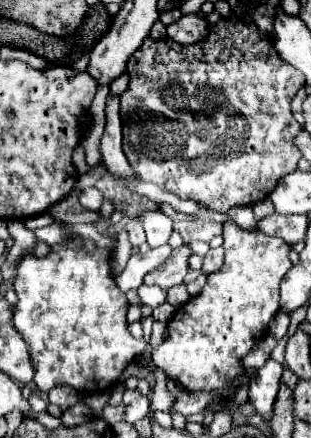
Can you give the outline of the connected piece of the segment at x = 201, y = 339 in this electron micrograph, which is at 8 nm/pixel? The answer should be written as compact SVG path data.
M225 222L225 226L233 226L225 232L225 264L219 272L209 274L203 290L189 298L185 306L177 310L173 320L167 326L167 340L153 350L153 362L173 380L183 384L183 388L193 392L211 392L217 390L223 396L231 396L233 390L229 382L243 374L241 358L253 348L253 344L267 334L267 324L279 312L279 284L287 270L291 268L289 250L291 246L283 238L273 238L263 234L261 230L243 230L233 222Z

